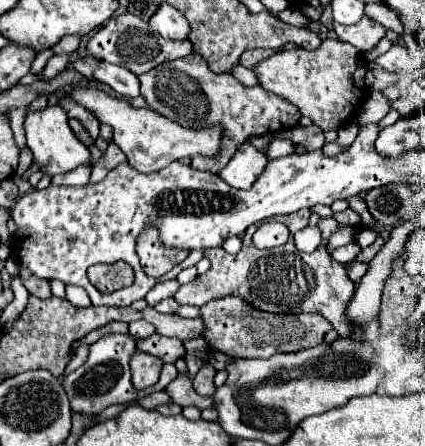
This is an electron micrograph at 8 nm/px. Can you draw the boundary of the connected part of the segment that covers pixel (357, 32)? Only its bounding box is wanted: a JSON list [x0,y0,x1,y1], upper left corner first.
[333,16,387,52]

